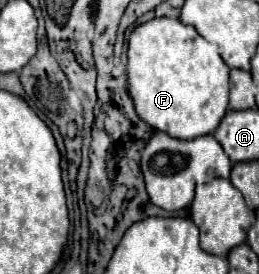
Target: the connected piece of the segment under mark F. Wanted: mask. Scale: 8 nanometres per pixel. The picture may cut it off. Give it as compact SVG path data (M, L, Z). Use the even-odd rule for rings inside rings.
M155 17L133 29L129 35L127 55L129 95L133 97L137 115L147 125L177 139L193 139L217 129L217 121L221 121L229 109L229 67L221 59L217 45L205 41L193 25L185 25L171 17Z

